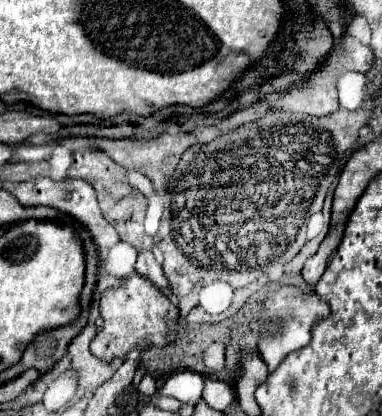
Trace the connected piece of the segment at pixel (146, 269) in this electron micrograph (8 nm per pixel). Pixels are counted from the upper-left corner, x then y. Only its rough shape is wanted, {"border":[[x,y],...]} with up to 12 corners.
{"border":[[140,252],[138,274],[148,278],[160,292],[170,284],[152,252]]}

